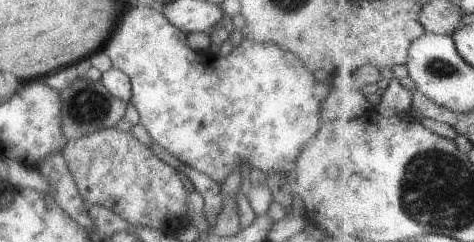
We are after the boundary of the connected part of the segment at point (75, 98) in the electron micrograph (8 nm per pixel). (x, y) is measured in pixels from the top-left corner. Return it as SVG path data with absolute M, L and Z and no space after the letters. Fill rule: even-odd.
M85 78L76 80L67 88L59 91L61 97L62 131L66 139L76 139L80 136L97 132L101 129L115 127L127 103L111 96L109 91L100 83Z

